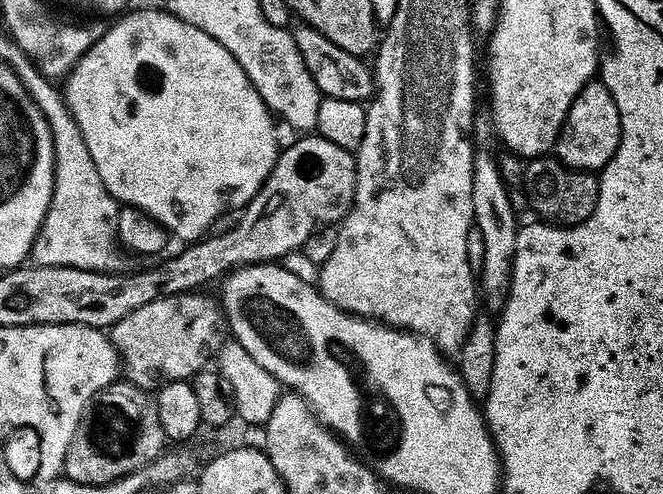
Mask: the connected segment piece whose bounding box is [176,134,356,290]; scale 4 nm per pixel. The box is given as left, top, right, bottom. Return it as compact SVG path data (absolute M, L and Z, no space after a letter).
M304 134L292 145L285 147L276 160L272 173L266 178L266 182L260 187L260 192L248 207L243 209L240 225L233 232L225 236L212 236L192 242L180 257L176 264L184 271L185 289L192 290L196 284L200 284L211 276L219 277L229 270L245 264L258 264L261 262L276 262L279 256L288 256L292 251L300 250L303 244L317 229L327 225L335 225L343 220L348 209L352 207L354 198L354 186L356 185L356 158L351 152L340 146L334 146L334 142L326 142L318 134Z

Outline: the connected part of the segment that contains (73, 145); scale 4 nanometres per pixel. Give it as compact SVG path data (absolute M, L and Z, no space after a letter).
M61 116L60 121L55 121L53 131L54 190L30 256L38 268L77 268L83 272L112 274L119 269L116 267L122 253L116 235L121 205L106 190L72 117Z

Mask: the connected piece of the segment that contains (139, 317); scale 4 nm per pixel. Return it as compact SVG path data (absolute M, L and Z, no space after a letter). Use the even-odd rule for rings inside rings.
M184 294L188 296L168 296L165 295L163 298L157 298L149 302L148 304L143 304L141 308L136 308L134 311L129 313L126 318L122 318L118 323L112 325L111 328L107 329L106 335L109 340L111 340L112 345L116 347L117 353L122 357L122 372L123 375L128 375L127 383L131 385L133 389L136 390L156 390L161 387L165 382L171 382L173 380L187 380L191 381L192 377L196 375L197 372L205 371L206 365L204 364L208 360L208 355L213 355L214 349L221 343L222 337L219 336L220 328L222 332L222 312L218 307L217 301L212 300L208 296L192 296L196 294Z

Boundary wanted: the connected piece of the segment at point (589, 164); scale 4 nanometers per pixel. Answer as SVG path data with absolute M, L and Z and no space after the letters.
M602 82L590 83L570 106L568 116L560 127L560 136L556 139L554 156L561 160L557 161L565 169L596 174L607 166L610 158L614 158L619 145L620 115L612 91Z

